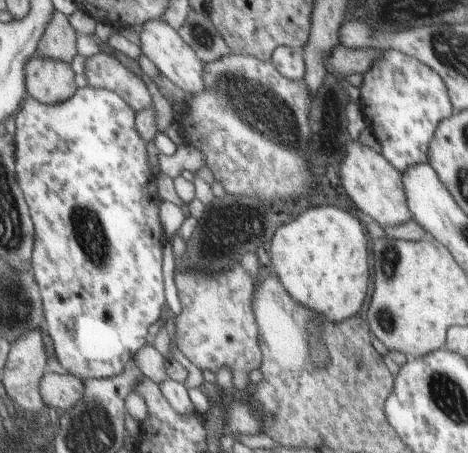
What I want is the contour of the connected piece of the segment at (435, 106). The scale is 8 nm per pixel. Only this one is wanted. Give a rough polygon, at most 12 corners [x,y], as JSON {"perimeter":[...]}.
{"perimeter":[[384,50],[359,107],[400,172],[426,162],[451,116],[444,80]]}

